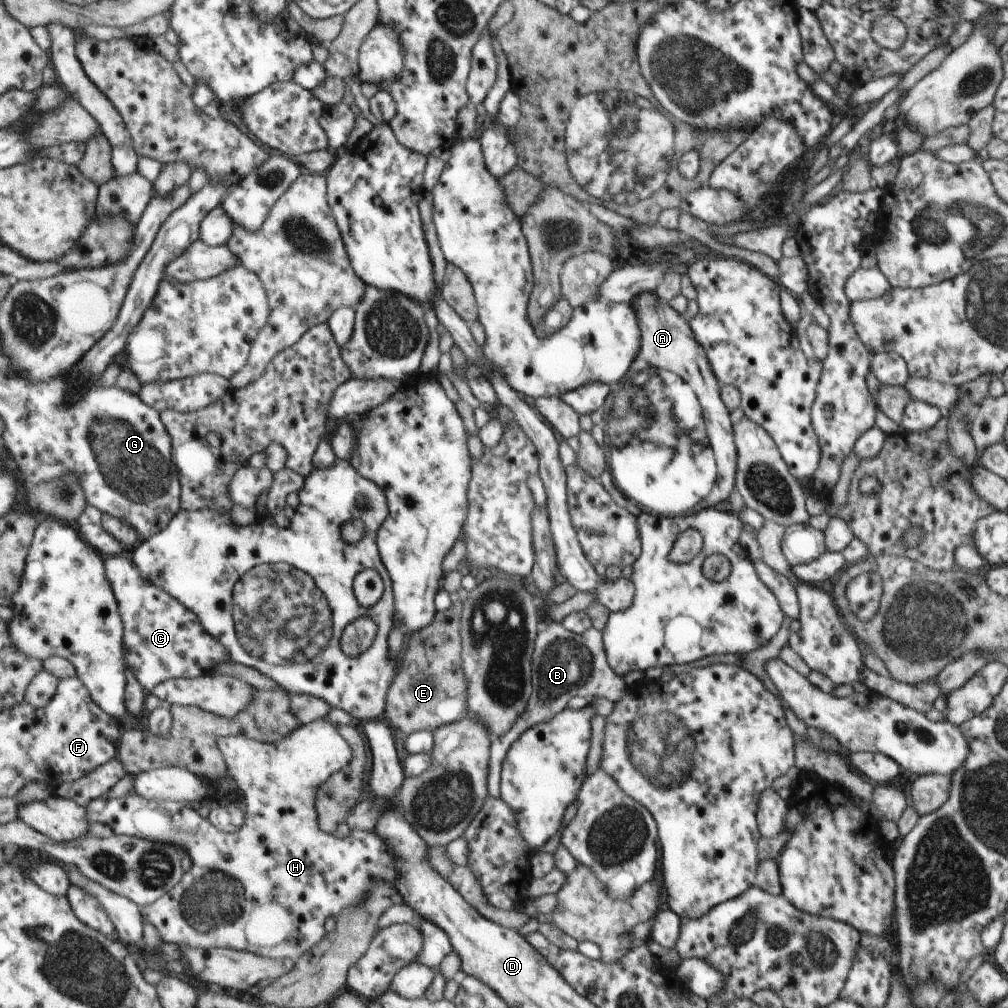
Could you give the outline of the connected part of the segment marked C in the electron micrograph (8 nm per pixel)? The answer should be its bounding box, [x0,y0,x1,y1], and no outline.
[105,553,232,692]

